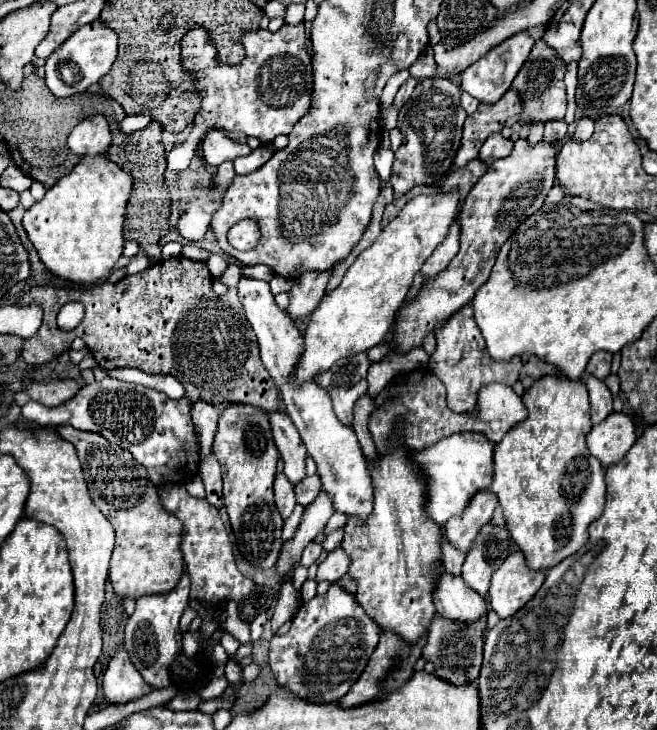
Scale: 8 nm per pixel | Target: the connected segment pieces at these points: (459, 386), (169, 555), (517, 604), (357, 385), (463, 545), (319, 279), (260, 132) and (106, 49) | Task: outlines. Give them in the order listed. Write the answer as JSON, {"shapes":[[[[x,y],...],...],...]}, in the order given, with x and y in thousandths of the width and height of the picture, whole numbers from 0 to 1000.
{"shapes":[[[[708,416],[677,444],[668,444],[662,452],[662,460],[665,460],[665,479],[653,490],[653,504],[677,526],[680,556],[689,564],[717,564],[726,551],[726,534],[738,526],[760,523],[769,529],[781,529],[790,521],[793,490],[784,488],[775,496],[756,496],[744,488],[735,460],[723,444],[717,416]]],[[[105,581],[81,584],[81,589],[117,614],[139,682],[175,723],[178,740],[166,778],[166,795],[175,814],[212,819],[221,814],[260,811],[282,786],[275,756],[279,721],[272,710],[248,696],[239,668],[227,660],[224,644],[196,622],[196,616],[160,605],[151,595],[123,592]]],[[[781,756],[766,770],[766,775],[750,786],[744,819],[747,830],[760,847],[781,844],[796,833],[823,805],[830,795],[830,781],[808,781],[799,773],[796,756]]],[[[546,482],[528,490],[513,493],[501,507],[479,515],[479,523],[504,540],[510,570],[534,584],[537,578],[537,556],[559,537],[559,507],[565,493],[559,482]]],[[[729,671],[726,677],[720,677],[705,704],[686,710],[677,718],[677,732],[683,742],[699,748],[699,753],[714,756],[714,748],[720,745],[726,726],[747,712],[753,693],[756,693],[756,679],[747,671]]],[[[473,370],[458,375],[449,386],[446,386],[446,397],[440,400],[440,422],[437,427],[443,430],[446,438],[461,436],[464,430],[476,427],[479,419],[489,414],[492,403],[495,403],[495,392],[504,381],[504,370],[486,373],[486,370]]],[[[461,30],[443,36],[431,33],[422,44],[382,41],[367,49],[373,79],[367,88],[346,90],[330,85],[330,66],[312,38],[294,36],[275,55],[279,93],[294,104],[294,118],[306,129],[306,151],[294,164],[288,189],[266,200],[254,212],[253,234],[282,233],[294,216],[297,200],[306,197],[309,184],[321,175],[358,178],[373,186],[388,186],[397,197],[412,197],[419,186],[440,184],[446,173],[473,148],[476,90],[467,66],[467,47]]],[[[148,25],[123,36],[117,44],[111,44],[108,52],[87,71],[81,71],[81,77],[72,79],[68,112],[78,129],[87,134],[102,134],[129,126],[139,115],[151,112],[151,107],[157,107],[169,96],[175,79],[178,79],[178,47]]]]}

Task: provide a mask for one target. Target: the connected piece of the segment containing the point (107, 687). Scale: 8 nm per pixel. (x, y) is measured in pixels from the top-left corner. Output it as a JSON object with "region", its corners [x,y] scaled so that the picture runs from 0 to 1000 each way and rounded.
{"region":[[[187,882],[166,904],[166,912],[157,923],[157,948],[166,964],[172,967],[215,956],[230,948],[230,940],[224,940],[215,923],[205,918],[196,893],[190,890]]]}

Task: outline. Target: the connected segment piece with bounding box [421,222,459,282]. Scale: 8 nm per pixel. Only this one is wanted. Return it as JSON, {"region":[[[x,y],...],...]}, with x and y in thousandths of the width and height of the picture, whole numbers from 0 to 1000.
{"region":[[[693,304],[683,315],[683,326],[677,326],[677,332],[671,337],[665,337],[665,342],[644,362],[644,367],[641,367],[644,386],[662,381],[671,370],[677,370],[683,364],[686,353],[696,348],[696,342],[699,342],[699,307]]]}

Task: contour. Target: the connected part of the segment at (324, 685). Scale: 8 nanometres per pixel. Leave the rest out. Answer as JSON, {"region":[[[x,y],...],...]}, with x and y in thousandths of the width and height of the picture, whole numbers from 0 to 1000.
{"region":[[[507,797],[492,816],[458,827],[437,868],[416,871],[409,907],[422,934],[458,956],[470,956],[473,962],[513,962],[543,934],[574,879],[577,858],[559,844],[537,814]]]}

